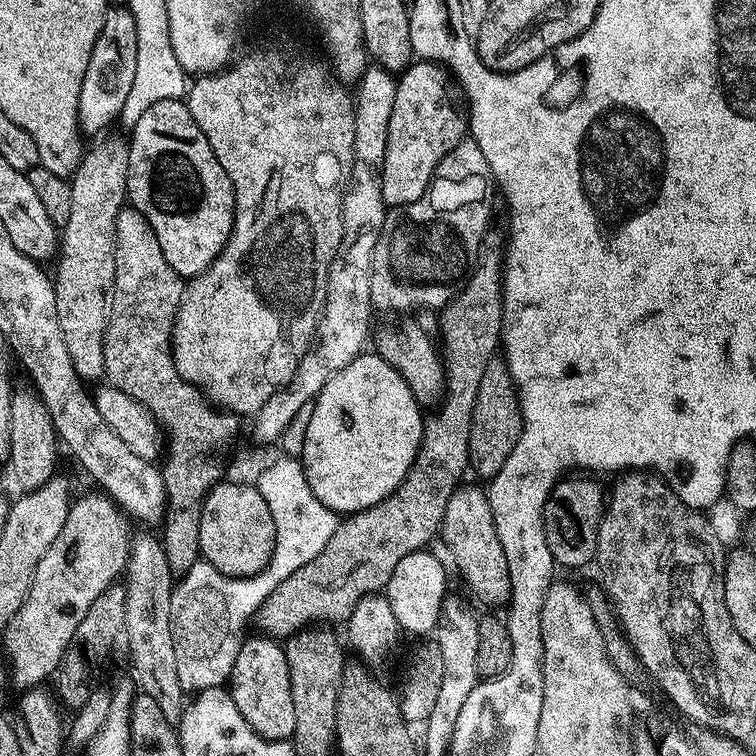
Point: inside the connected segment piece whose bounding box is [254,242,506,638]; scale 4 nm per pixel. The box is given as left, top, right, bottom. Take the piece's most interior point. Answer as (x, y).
(361, 555)

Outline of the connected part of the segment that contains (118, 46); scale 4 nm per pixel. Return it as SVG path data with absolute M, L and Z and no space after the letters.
M110 6L106 18L102 18L102 30L94 50L90 54L90 66L86 66L86 78L82 78L82 94L78 94L80 129L85 137L91 138L104 132L119 121L122 106L134 86L134 69L138 62L138 26L134 26L134 14L127 6Z

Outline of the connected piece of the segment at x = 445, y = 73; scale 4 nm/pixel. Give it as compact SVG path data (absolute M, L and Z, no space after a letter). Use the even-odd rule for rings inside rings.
M413 62L399 73L394 94L394 111L390 114L386 162L382 170L382 194L385 205L399 206L418 202L418 198L426 194L438 162L442 162L442 158L446 158L446 154L450 154L450 150L454 150L458 142L466 139L466 116L461 105L460 108L456 105L456 92L458 96L458 88L449 69L435 62Z

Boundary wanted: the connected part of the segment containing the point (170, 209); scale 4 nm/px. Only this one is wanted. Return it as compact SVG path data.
M183 99L163 100L150 106L136 124L131 125L132 141L126 147L128 157L127 203L136 208L150 222L154 234L158 234L158 246L166 254L166 262L174 266L181 278L200 276L218 258L232 233L236 217L236 199L230 178L222 170L222 162L214 158L206 134L198 130L198 124L190 114Z

